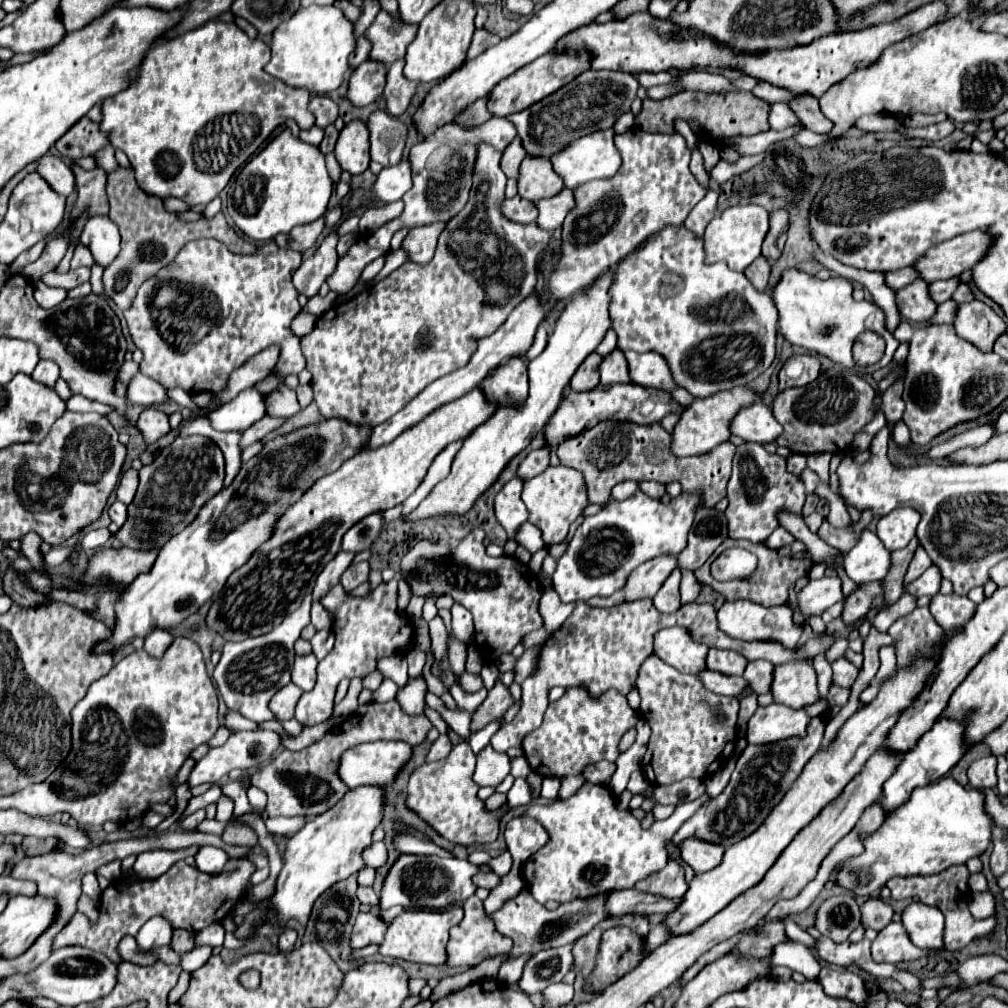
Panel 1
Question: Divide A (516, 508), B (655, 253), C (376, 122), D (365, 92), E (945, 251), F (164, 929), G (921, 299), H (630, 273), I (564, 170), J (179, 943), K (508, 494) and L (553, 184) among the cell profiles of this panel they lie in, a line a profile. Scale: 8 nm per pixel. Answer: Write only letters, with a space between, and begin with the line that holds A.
A K
B H
C
D
E
F
G
I
J
L

